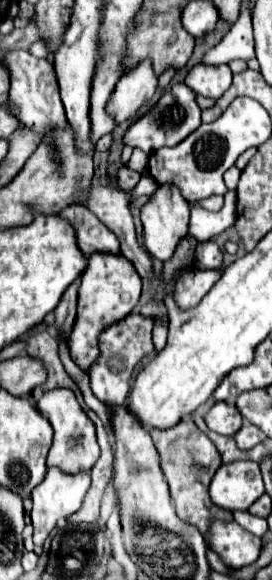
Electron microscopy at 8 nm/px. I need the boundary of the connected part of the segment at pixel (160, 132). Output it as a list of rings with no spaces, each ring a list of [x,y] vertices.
[[[181,82],[167,88],[159,98],[159,102],[127,128],[123,136],[123,144],[131,148],[139,148],[143,152],[155,152],[157,148],[179,144],[183,138],[187,138],[187,134],[191,134],[199,126],[201,126],[201,110],[195,102],[195,92]]]

